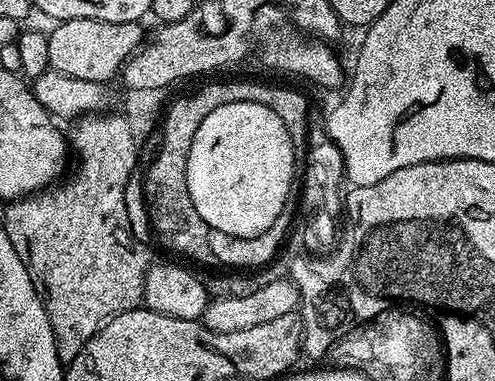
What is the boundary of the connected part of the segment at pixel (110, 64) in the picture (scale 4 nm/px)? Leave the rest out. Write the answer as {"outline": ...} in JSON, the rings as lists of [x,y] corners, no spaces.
{"outline":[[[74,18],[62,20],[55,25],[53,32],[47,33],[50,46],[50,68],[70,78],[82,78],[90,82],[104,84],[121,75],[130,57],[140,51],[146,40],[143,23],[102,22],[94,18]]]}

